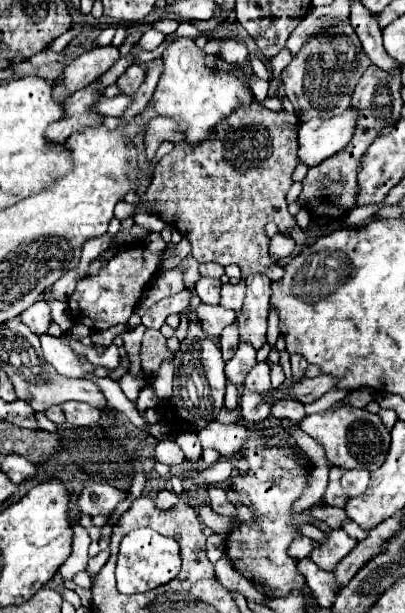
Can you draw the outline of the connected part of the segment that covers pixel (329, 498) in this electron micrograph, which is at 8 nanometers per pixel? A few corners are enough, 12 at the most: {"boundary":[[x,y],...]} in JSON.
{"boundary":[[331,468],[323,496],[329,506],[345,506],[347,496],[339,484],[343,468]]}

